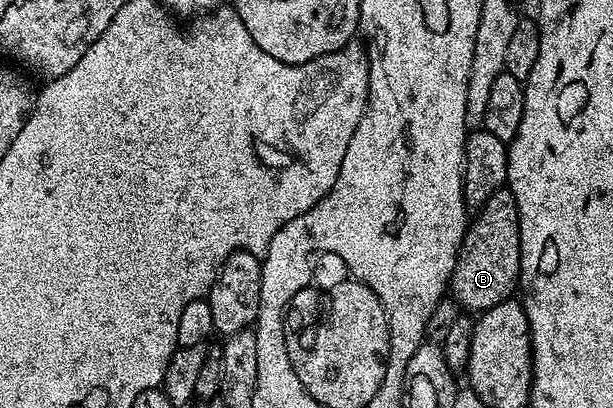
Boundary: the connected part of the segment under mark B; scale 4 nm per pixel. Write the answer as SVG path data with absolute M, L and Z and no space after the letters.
M511 191L493 193L476 216L463 234L459 257L449 277L449 296L451 292L467 314L487 312L508 299L516 291L519 278L519 215Z

